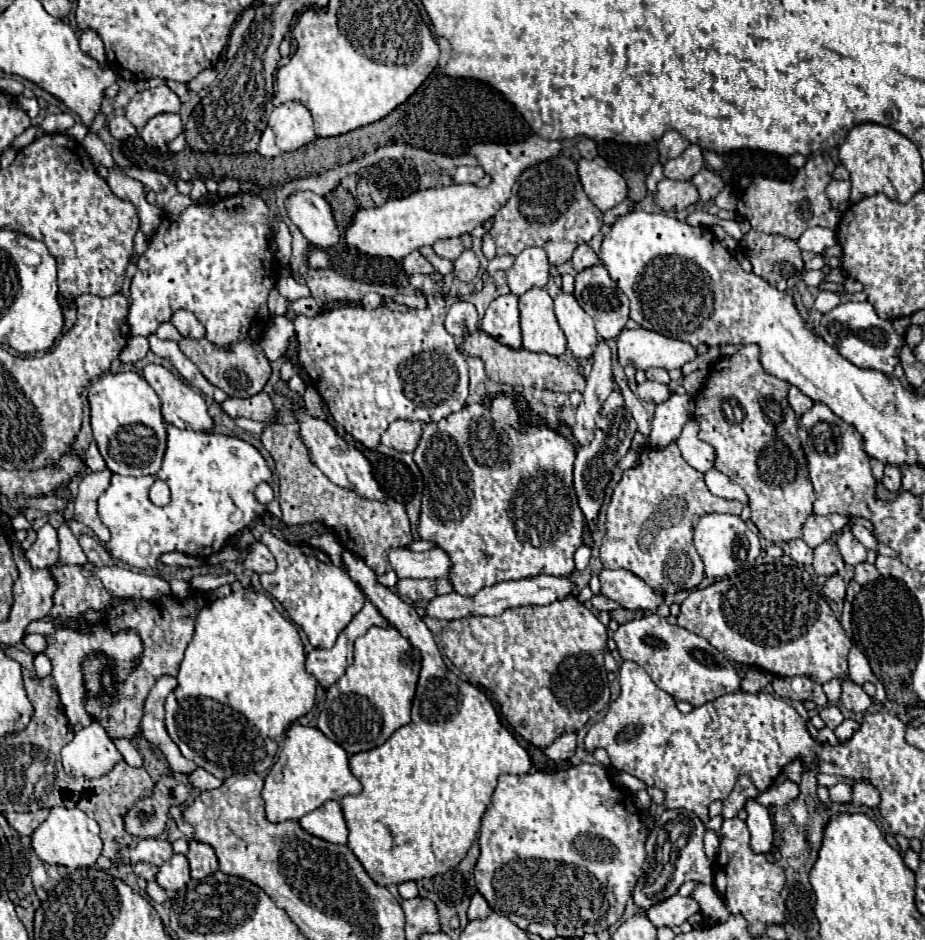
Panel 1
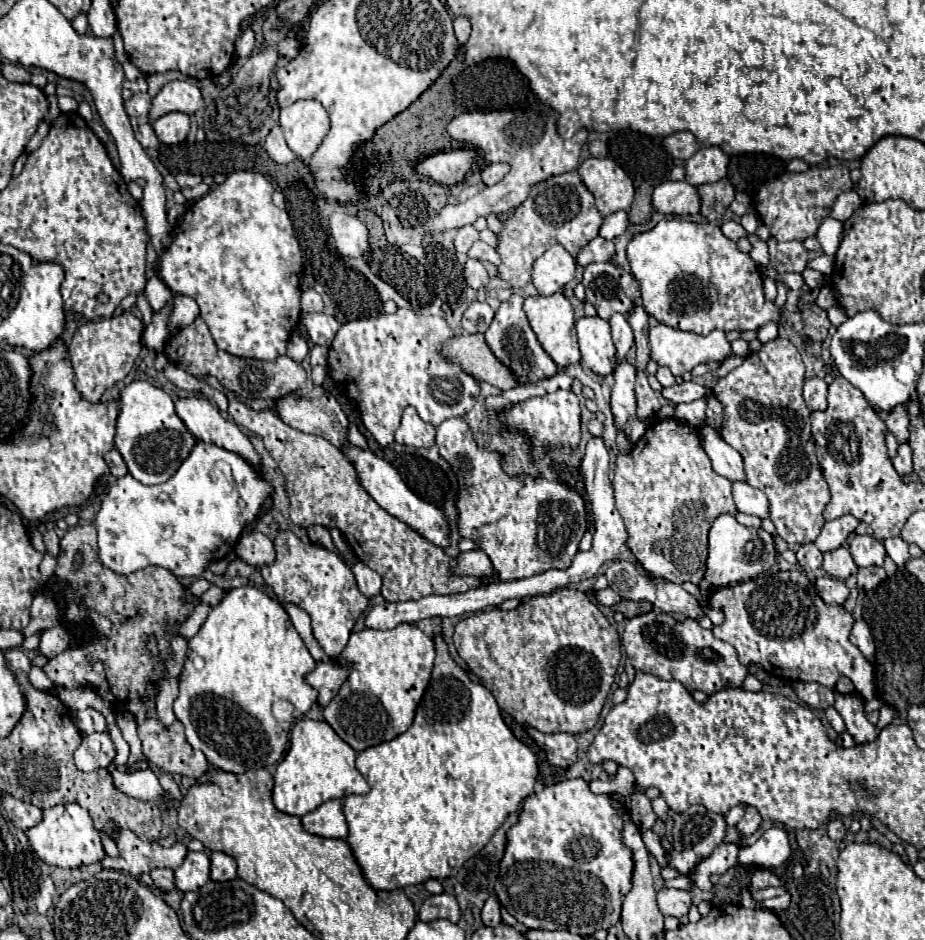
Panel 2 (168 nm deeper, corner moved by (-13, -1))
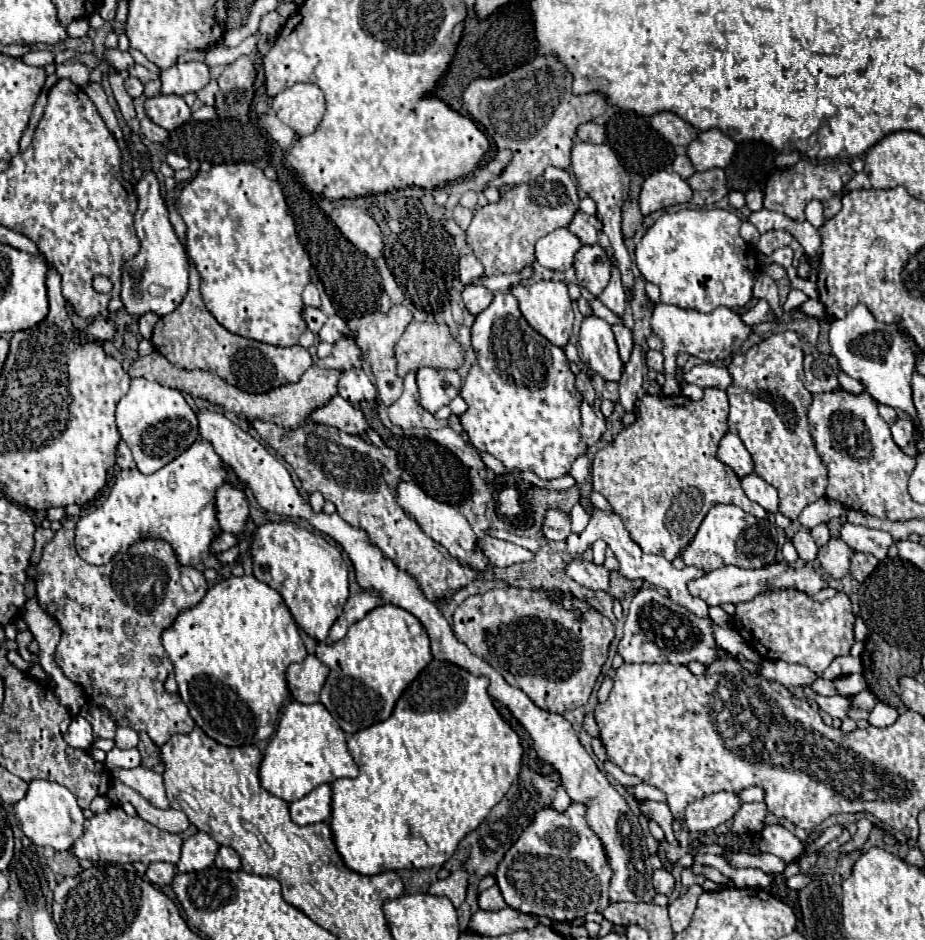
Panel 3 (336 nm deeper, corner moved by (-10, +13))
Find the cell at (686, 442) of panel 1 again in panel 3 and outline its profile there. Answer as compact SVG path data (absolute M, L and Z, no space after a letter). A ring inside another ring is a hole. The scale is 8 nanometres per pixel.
M725 434L725 438L719 444L719 460L725 462L735 470L739 478L747 476L753 472L753 460L747 448L743 446L741 438L735 434Z

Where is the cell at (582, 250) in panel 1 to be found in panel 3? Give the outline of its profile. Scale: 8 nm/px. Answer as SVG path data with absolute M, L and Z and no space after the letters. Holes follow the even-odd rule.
M577 210L569 224L569 230L581 240L581 244L595 244L597 242L597 216L589 216Z

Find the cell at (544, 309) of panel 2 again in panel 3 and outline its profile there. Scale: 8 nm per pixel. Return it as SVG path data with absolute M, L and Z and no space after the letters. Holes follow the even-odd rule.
M541 280L541 282L535 282L535 284L527 284L527 286L513 286L511 294L517 298L523 318L541 336L545 336L549 342L553 342L555 346L561 346L561 348L569 342L571 328L573 328L573 308L571 308L571 298L567 294L565 282Z

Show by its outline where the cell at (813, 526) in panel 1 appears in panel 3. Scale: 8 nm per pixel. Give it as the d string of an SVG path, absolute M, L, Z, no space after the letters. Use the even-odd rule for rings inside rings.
M819 524L819 526L811 528L811 536L815 538L815 544L817 544L817 546L825 546L825 544L829 542L829 538L831 538L827 524Z

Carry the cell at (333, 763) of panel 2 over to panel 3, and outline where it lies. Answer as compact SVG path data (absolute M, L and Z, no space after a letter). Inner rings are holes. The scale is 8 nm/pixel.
M291 702L285 706L277 732L265 748L259 768L259 780L267 792L283 798L285 802L293 802L309 794L319 784L331 784L337 778L355 778L357 774L357 764L347 752L345 732L341 732L341 726L321 702Z

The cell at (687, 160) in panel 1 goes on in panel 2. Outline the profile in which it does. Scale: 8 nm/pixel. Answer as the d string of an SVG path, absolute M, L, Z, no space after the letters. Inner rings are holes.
M702 146L690 160L686 160L686 180L692 186L718 182L726 176L728 156L718 146Z

